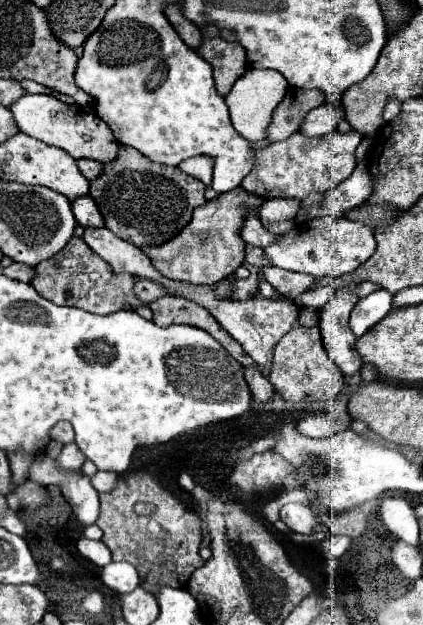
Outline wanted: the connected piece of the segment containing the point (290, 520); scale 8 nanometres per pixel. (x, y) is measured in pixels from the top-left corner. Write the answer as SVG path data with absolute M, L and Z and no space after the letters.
M286 503L280 509L280 519L296 533L308 533L314 527L312 511L302 503Z

